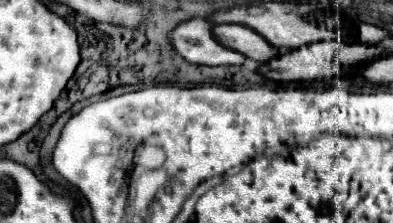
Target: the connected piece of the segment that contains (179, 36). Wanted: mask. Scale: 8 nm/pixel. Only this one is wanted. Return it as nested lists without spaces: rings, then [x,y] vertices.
[[[194,17],[178,23],[170,31],[170,43],[180,57],[196,65],[242,65],[246,61],[238,51],[216,43],[208,19]]]

